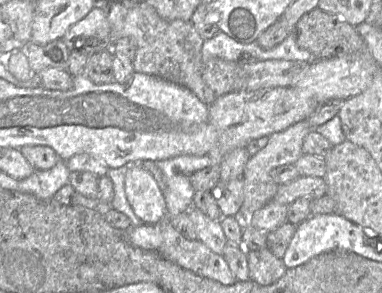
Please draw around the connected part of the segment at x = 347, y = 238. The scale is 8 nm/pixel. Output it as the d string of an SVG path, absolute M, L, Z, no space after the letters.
M338 213L311 215L296 226L283 256L288 269L304 264L321 253L339 251L339 246L356 251L356 239L364 229Z

